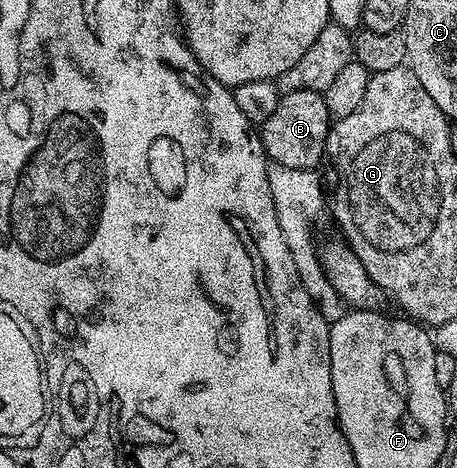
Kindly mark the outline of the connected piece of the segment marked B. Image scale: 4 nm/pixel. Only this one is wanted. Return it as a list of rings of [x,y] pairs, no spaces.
[[[301,90],[300,92],[288,92],[279,97],[276,110],[272,116],[268,116],[266,122],[261,123],[260,137],[262,147],[266,150],[266,157],[271,163],[284,165],[292,169],[313,170],[323,165],[326,157],[326,137],[330,131],[332,119],[328,112],[328,104],[325,97],[316,90]]]

